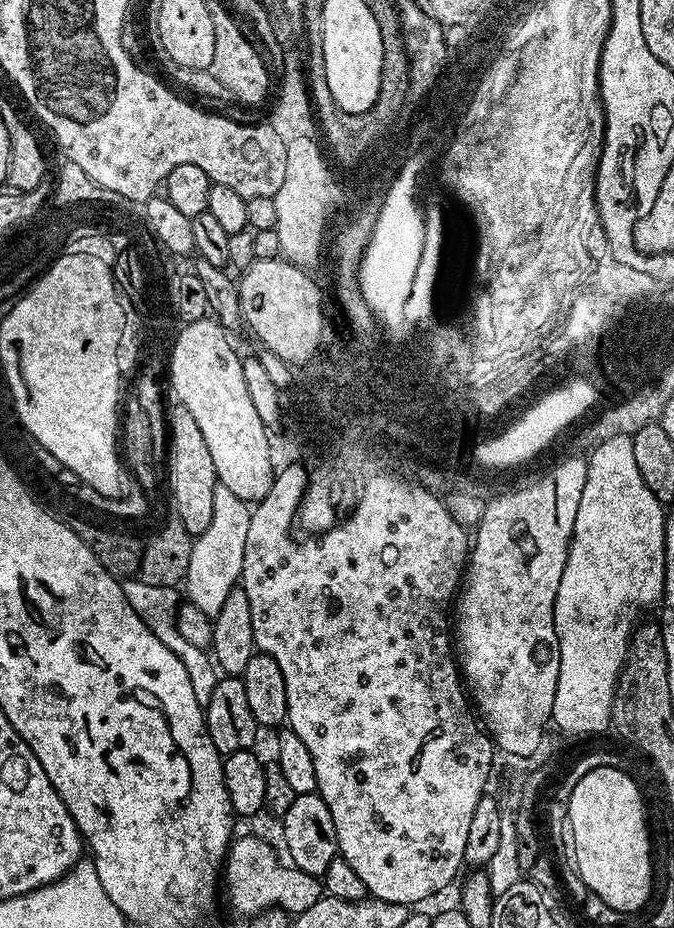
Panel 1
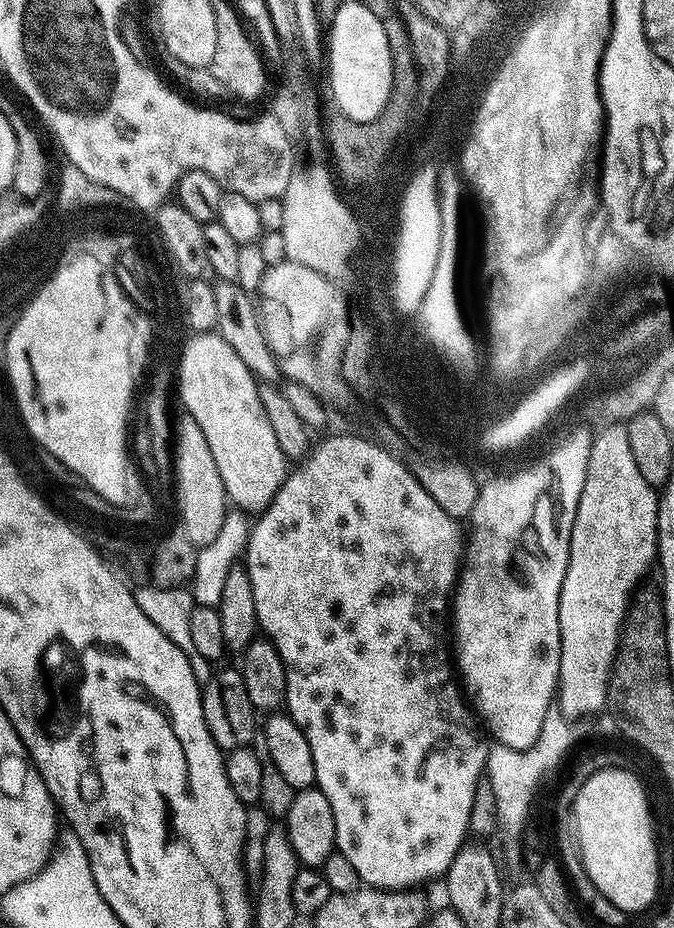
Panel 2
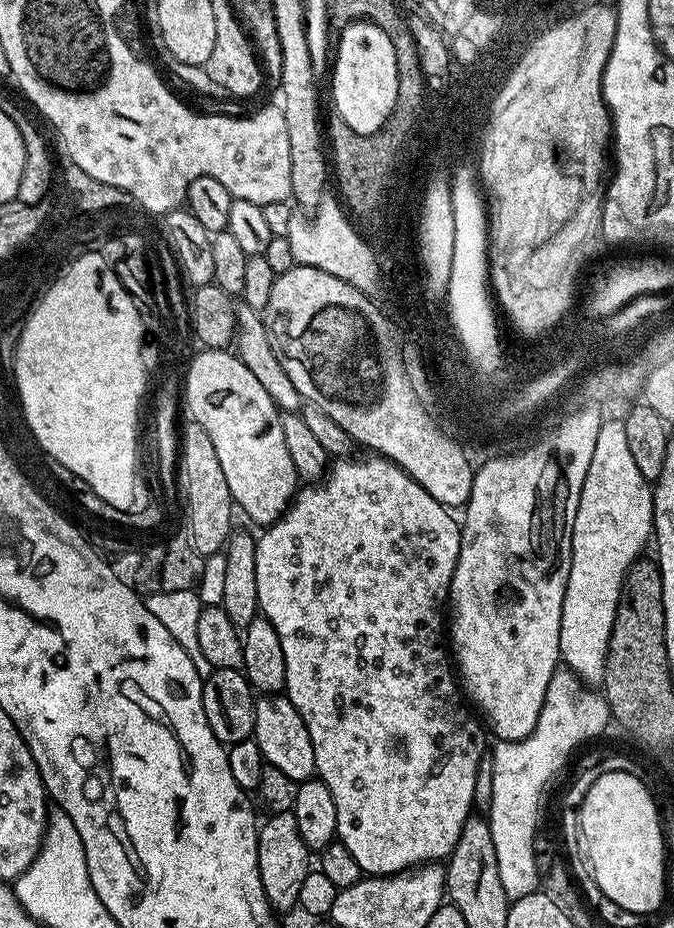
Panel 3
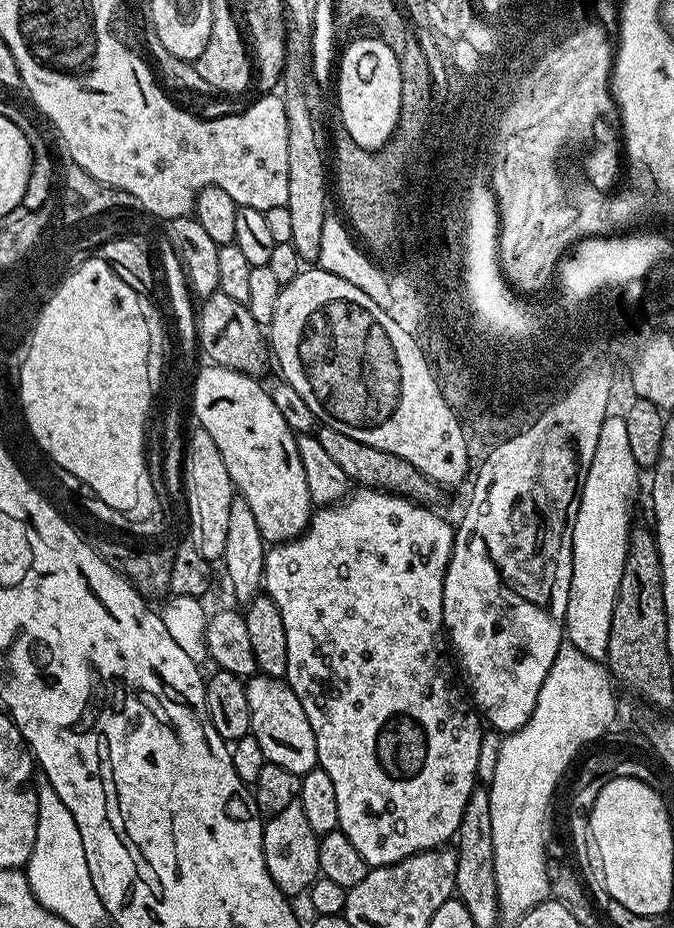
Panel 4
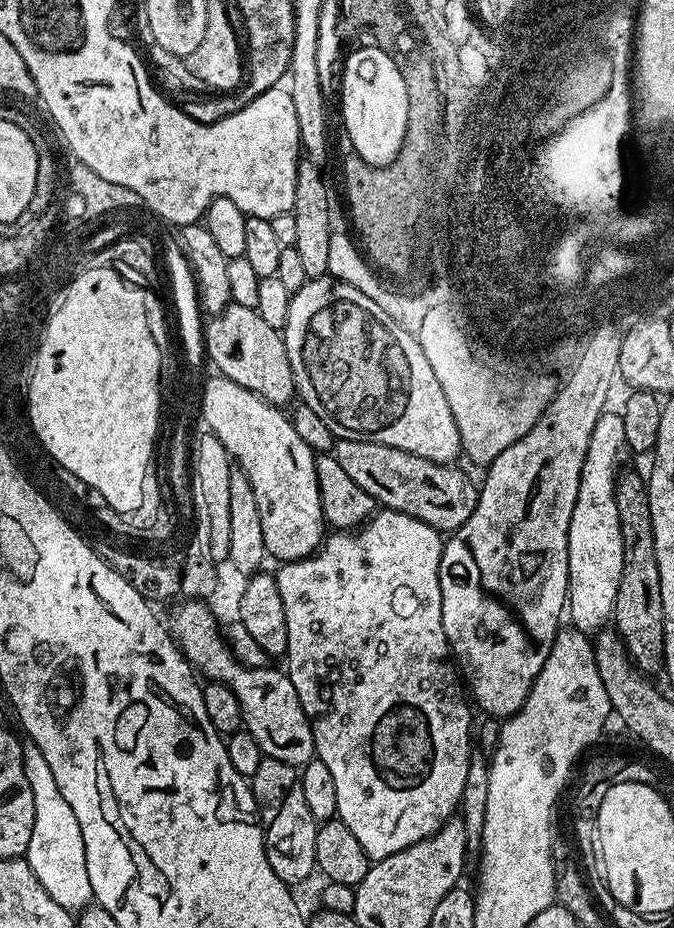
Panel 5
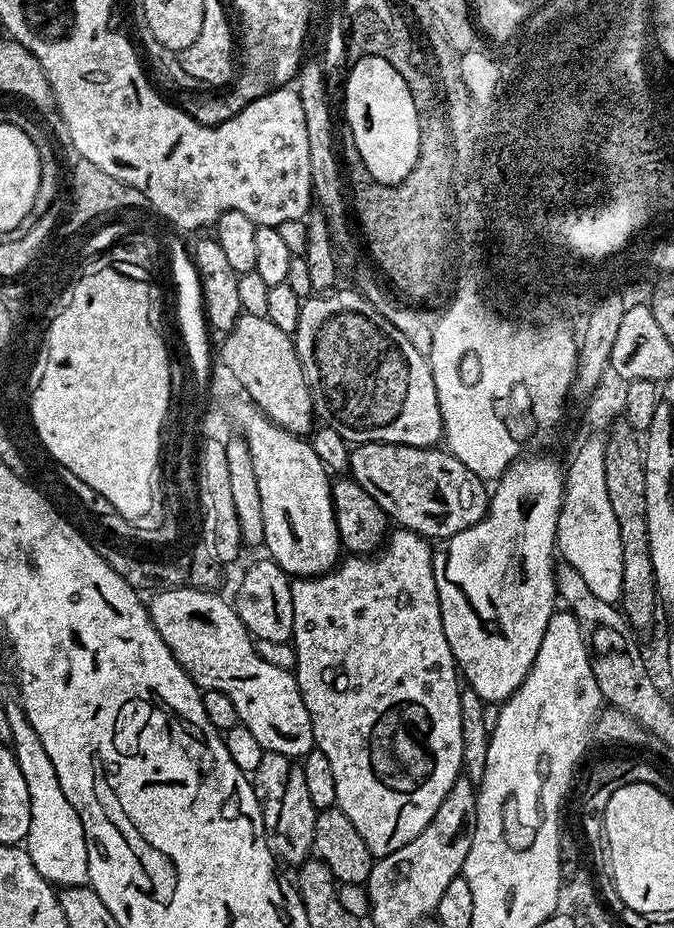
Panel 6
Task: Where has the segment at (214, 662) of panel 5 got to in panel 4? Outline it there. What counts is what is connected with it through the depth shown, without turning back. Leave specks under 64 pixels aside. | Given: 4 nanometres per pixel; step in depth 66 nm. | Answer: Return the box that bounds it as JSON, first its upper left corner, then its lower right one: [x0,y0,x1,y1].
[246,674,317,777]

